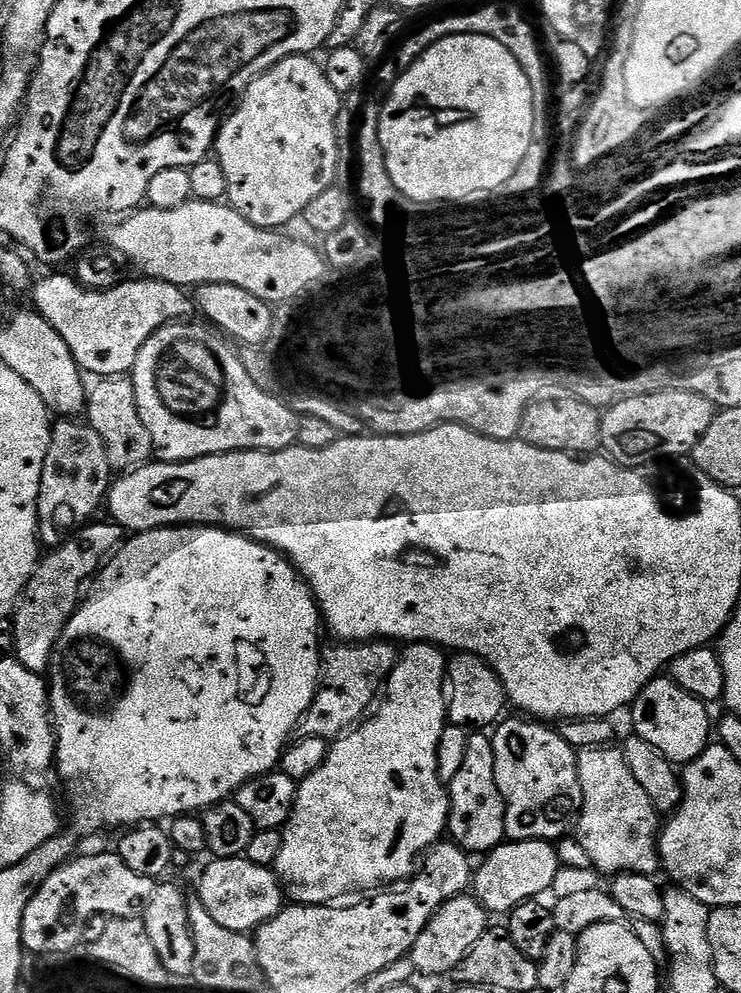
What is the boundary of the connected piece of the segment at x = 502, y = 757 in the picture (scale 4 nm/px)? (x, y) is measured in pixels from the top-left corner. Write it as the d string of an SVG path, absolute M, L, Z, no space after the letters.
M535 718L519 719L505 719L495 729L497 732L494 732L492 736L494 778L498 782L498 790L502 790L502 798L506 806L504 835L509 841L547 840L556 842L561 837L567 837L577 827L577 820L580 819L580 812L583 810L583 792L576 765L578 752L570 746L570 742L566 742L566 738L560 736L555 727Z

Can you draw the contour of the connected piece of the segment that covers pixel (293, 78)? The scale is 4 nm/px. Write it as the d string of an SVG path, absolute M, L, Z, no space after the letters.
M311 55L306 56L288 56L282 62L278 62L273 68L266 69L261 76L250 82L250 86L239 97L236 109L232 113L227 113L226 119L221 123L217 134L216 143L214 145L214 158L222 166L222 171L226 173L226 190L228 191L227 203L238 214L242 214L242 218L249 220L254 226L266 228L269 230L287 229L287 224L292 219L303 217L306 206L310 206L310 202L314 202L314 198L318 198L318 194L322 194L322 190L333 187L337 183L336 167L342 160L342 154L336 145L336 119L342 107L342 96L334 90L334 86L330 86L330 78L324 76L324 69L319 63L312 61Z

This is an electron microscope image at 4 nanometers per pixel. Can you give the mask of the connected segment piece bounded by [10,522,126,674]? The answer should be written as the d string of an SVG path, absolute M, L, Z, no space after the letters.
M96 523L85 524L60 547L51 549L24 587L10 619L13 624L14 656L22 662L22 666L26 666L26 670L44 674L51 669L52 652L55 651L56 643L60 641L60 635L68 625L68 619L75 614L76 606L82 600L82 589L126 539L126 533L119 524Z

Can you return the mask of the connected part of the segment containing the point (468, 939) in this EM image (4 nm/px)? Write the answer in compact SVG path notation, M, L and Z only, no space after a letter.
M465 894L450 898L437 912L432 915L426 930L418 934L418 942L414 942L410 953L410 959L417 973L424 976L447 977L470 954L474 942L482 938L482 934L490 927L490 913L481 906L475 895Z

